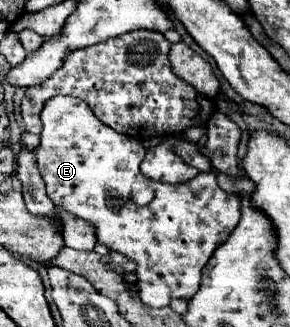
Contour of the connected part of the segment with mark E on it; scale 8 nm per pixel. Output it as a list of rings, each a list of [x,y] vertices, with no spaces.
[[[71,96],[51,98],[41,112],[41,122],[41,142],[37,148],[33,148],[33,154],[37,160],[37,168],[47,184],[47,194],[51,196],[51,200],[55,200],[55,206],[93,224],[97,234],[101,236],[97,238],[99,244],[125,254],[131,262],[137,264],[135,276],[139,298],[143,304],[151,308],[163,308],[169,306],[173,298],[189,300],[199,288],[203,266],[207,264],[211,254],[225,242],[225,238],[229,238],[229,234],[235,230],[241,216],[241,198],[237,194],[223,192],[217,186],[217,174],[207,172],[197,174],[193,180],[183,184],[163,184],[151,180],[155,198],[147,206],[137,206],[131,198],[131,186],[135,182],[149,182],[139,170],[139,164],[147,152],[139,140],[119,134],[105,124],[99,124],[91,108],[83,100]]]

